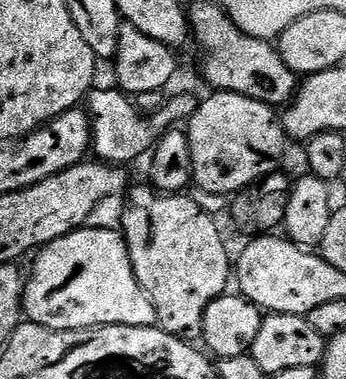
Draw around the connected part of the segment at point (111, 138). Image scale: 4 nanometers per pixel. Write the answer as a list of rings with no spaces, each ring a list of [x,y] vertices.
[[[93,88],[86,98],[86,108],[92,118],[91,152],[97,153],[100,156],[97,158],[101,162],[113,167],[128,167],[131,161],[138,160],[143,153],[148,155],[155,150],[162,131],[179,126],[192,118],[196,114],[197,106],[197,98],[190,94],[171,96],[149,119],[140,113],[135,100],[129,94],[119,91],[117,88],[112,90]]]

